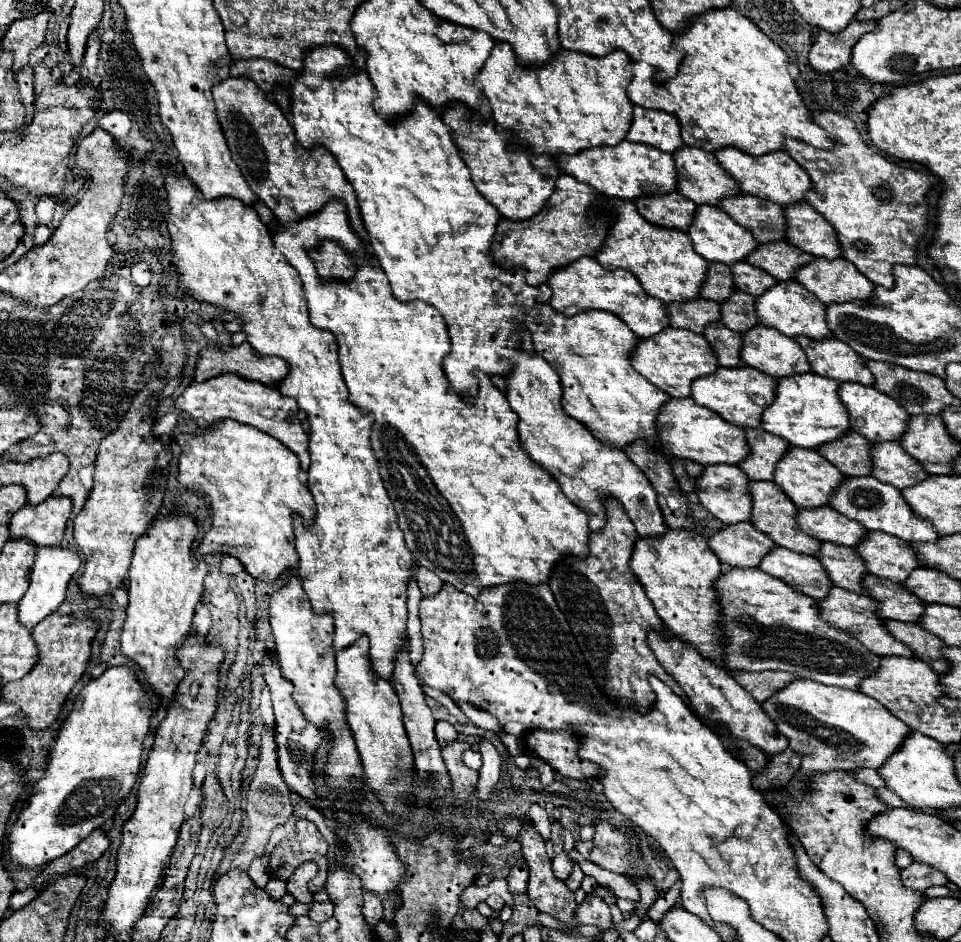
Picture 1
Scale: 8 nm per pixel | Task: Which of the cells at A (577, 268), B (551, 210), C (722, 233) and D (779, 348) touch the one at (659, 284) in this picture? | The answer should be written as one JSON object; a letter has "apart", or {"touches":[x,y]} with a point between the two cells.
{"A":{"touches":[633,275]},"B":{"touches":[597,220]},"C":{"touches":[694,249]},"D":"apart"}

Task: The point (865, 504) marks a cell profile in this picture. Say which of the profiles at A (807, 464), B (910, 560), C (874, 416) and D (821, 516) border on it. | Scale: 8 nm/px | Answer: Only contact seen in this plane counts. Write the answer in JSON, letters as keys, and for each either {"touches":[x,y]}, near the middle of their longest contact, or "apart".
{"A":{"touches":[833,490]},"B":{"touches":[889,535]},"C":"apart","D":{"touches":[848,517]}}

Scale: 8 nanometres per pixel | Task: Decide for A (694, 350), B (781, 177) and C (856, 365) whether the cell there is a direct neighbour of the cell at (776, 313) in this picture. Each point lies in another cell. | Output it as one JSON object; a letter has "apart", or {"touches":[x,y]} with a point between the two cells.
{"A":"apart","B":"apart","C":{"touches":[812,337]}}

